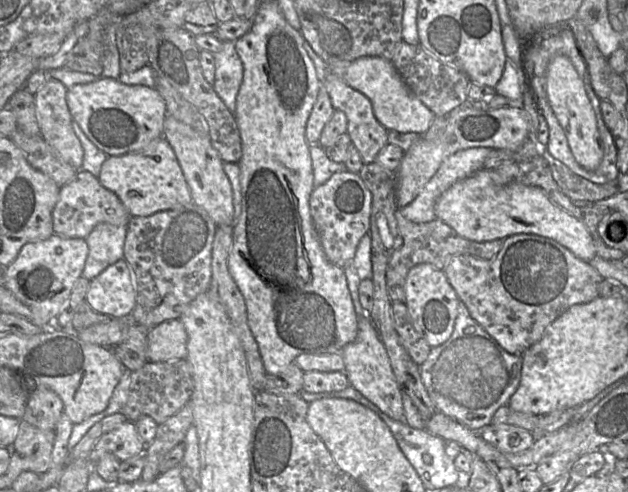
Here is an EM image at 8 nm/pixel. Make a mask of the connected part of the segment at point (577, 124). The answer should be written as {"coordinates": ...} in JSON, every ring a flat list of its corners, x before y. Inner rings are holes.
{"coordinates":[[559,55,550,61,546,72,546,94,551,108,565,132,576,162,585,170,595,170,603,158,603,145,585,84,568,57]]}

